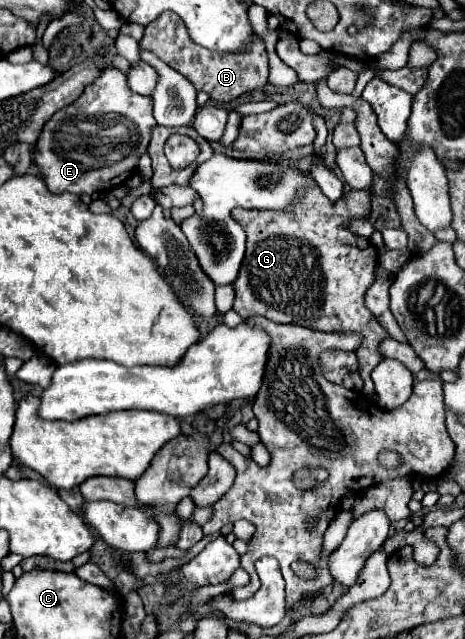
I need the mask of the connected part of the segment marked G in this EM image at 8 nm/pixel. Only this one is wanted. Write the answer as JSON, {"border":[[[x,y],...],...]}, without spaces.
{"border":[[[307,172],[310,178],[310,188],[306,190],[306,196],[286,212],[262,212],[262,210],[234,210],[234,220],[244,228],[248,236],[246,256],[240,266],[240,276],[236,278],[236,300],[234,300],[234,312],[238,312],[242,318],[248,316],[264,316],[280,324],[298,324],[322,332],[354,332],[362,334],[362,344],[356,350],[358,364],[360,364],[360,376],[364,380],[362,392],[366,396],[374,394],[374,386],[370,380],[370,372],[382,362],[382,356],[378,354],[378,344],[388,336],[388,332],[378,324],[378,320],[370,314],[370,310],[364,306],[364,292],[366,286],[374,280],[374,266],[376,266],[376,248],[368,238],[362,238],[358,234],[352,234],[344,228],[344,222],[348,218],[364,218],[370,212],[370,192],[368,190],[351,190],[342,200],[330,202],[320,192],[318,184]]]}

